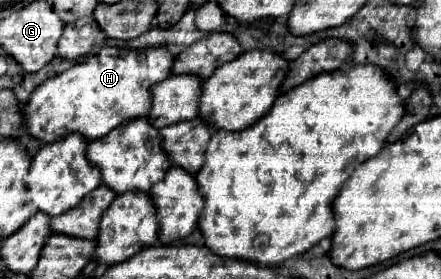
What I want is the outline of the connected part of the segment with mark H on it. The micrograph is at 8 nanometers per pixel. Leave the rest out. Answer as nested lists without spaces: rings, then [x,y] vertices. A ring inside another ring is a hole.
[[[102,47],[96,55],[52,79],[46,79],[30,93],[22,111],[24,127],[30,137],[42,143],[54,143],[70,133],[78,133],[86,141],[100,139],[114,127],[148,115],[152,101],[148,89],[172,75],[172,61],[174,57],[166,47],[140,53]]]

